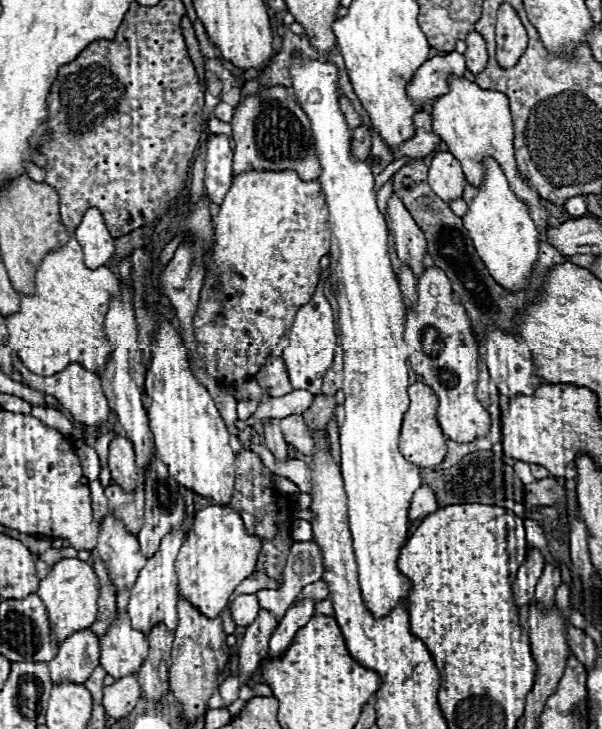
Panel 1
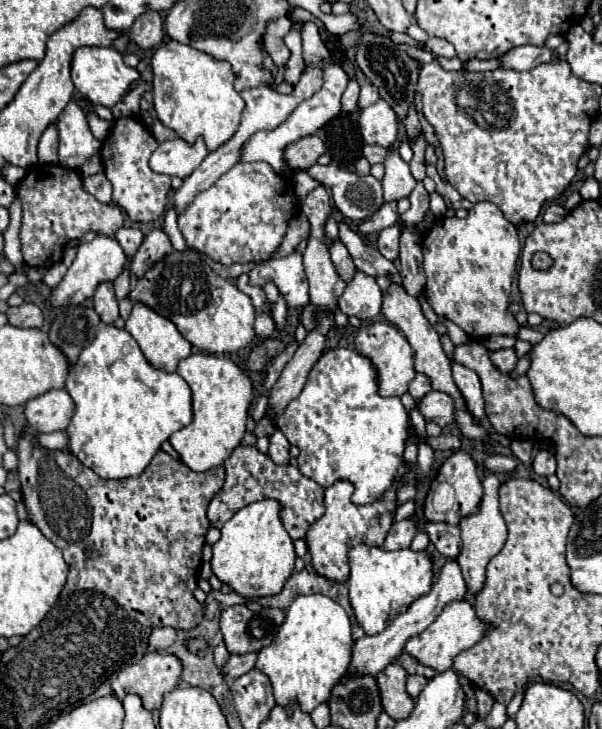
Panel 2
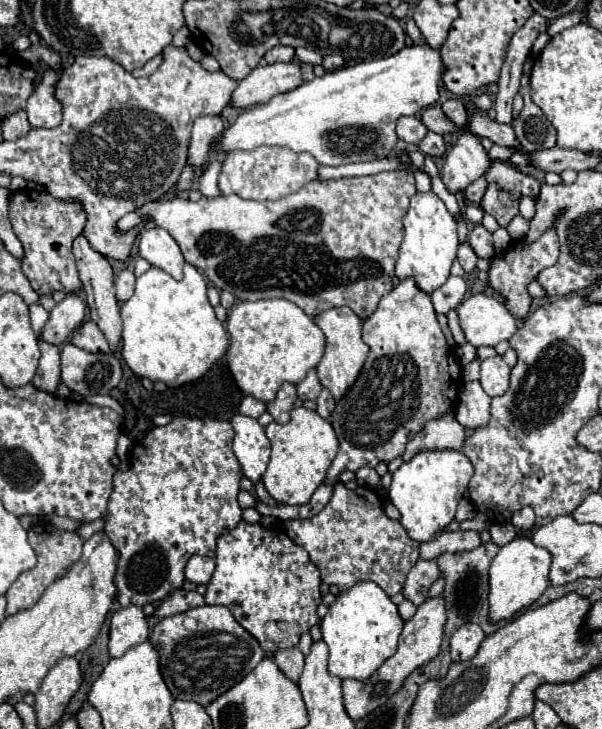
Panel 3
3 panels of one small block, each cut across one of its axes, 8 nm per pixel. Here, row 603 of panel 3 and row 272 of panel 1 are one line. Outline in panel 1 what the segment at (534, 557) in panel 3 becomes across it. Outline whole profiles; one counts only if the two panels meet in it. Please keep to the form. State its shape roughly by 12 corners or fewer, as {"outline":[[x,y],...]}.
{"outline":[[494,160],[464,226],[492,278],[530,288],[538,230]]}

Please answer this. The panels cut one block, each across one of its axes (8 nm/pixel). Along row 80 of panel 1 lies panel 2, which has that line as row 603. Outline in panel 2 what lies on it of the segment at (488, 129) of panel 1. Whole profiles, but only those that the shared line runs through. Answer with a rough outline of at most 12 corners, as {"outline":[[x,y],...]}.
{"outline":[[468,600],[450,602],[404,652],[446,672],[492,626]]}

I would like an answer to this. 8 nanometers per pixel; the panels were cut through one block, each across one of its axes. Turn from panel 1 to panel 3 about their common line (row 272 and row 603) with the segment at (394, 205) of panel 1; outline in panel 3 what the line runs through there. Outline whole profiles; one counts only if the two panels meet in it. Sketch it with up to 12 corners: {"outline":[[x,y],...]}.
{"outline":[[418,560],[402,594],[420,606],[438,580],[436,560]]}

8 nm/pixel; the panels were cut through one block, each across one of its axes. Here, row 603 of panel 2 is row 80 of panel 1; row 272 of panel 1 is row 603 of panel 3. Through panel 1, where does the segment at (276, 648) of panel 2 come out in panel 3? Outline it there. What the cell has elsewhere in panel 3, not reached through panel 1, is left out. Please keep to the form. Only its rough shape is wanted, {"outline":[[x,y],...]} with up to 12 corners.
{"outline":[[376,582],[340,594],[322,618],[328,672],[368,680],[404,620]]}

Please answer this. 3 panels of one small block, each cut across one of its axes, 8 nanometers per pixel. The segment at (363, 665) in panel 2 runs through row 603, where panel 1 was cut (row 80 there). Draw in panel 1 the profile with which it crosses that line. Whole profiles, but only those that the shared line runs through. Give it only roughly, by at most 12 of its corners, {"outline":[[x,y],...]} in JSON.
{"outline":[[460,52],[426,60],[408,96],[426,106],[450,90],[450,76],[464,76]]}

